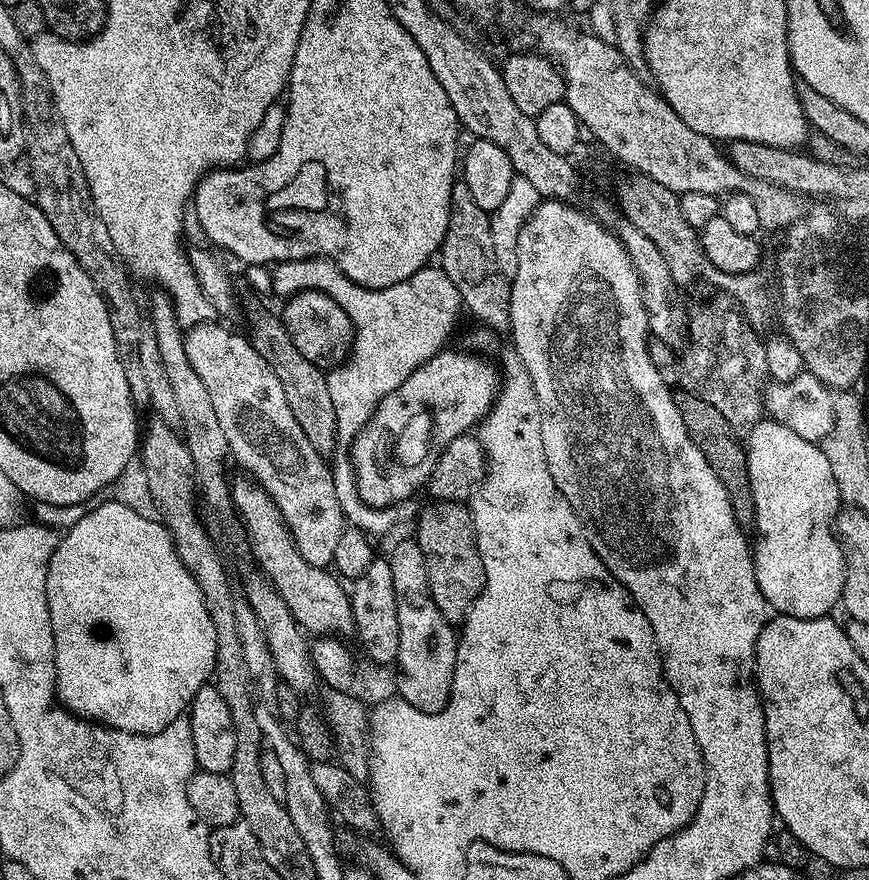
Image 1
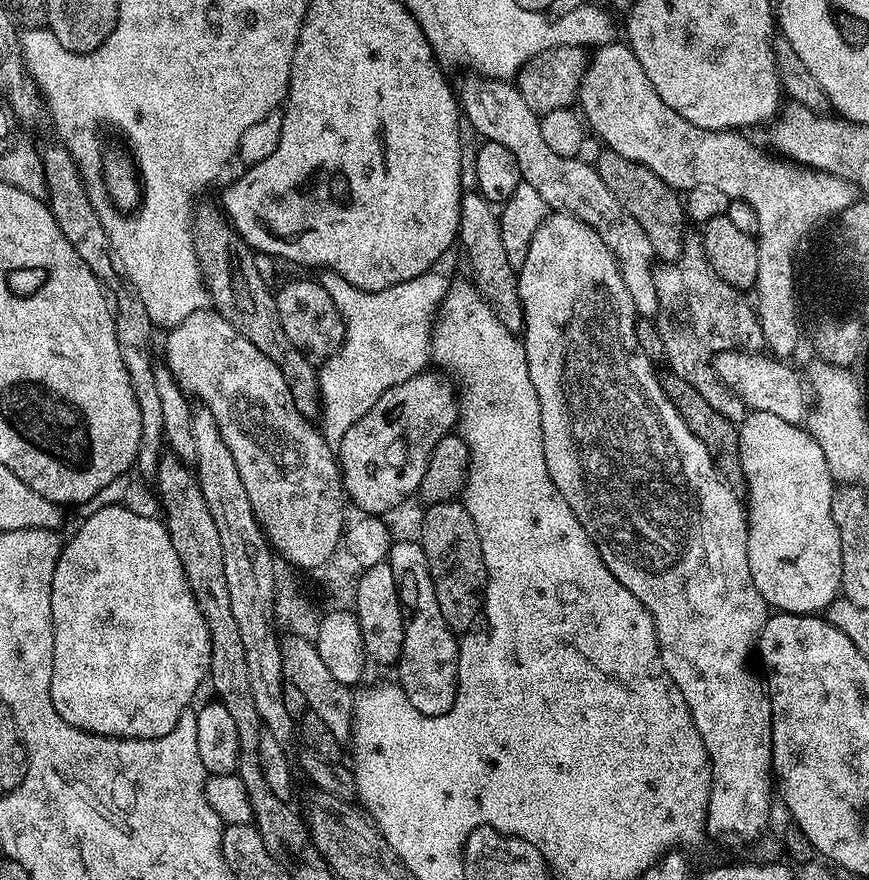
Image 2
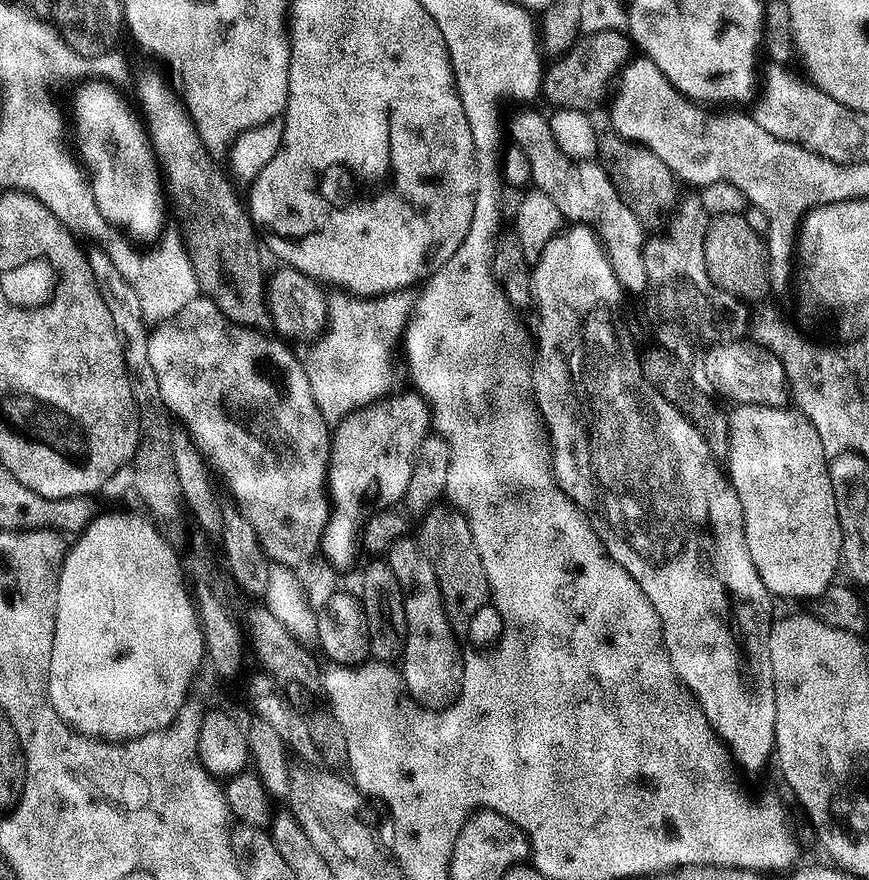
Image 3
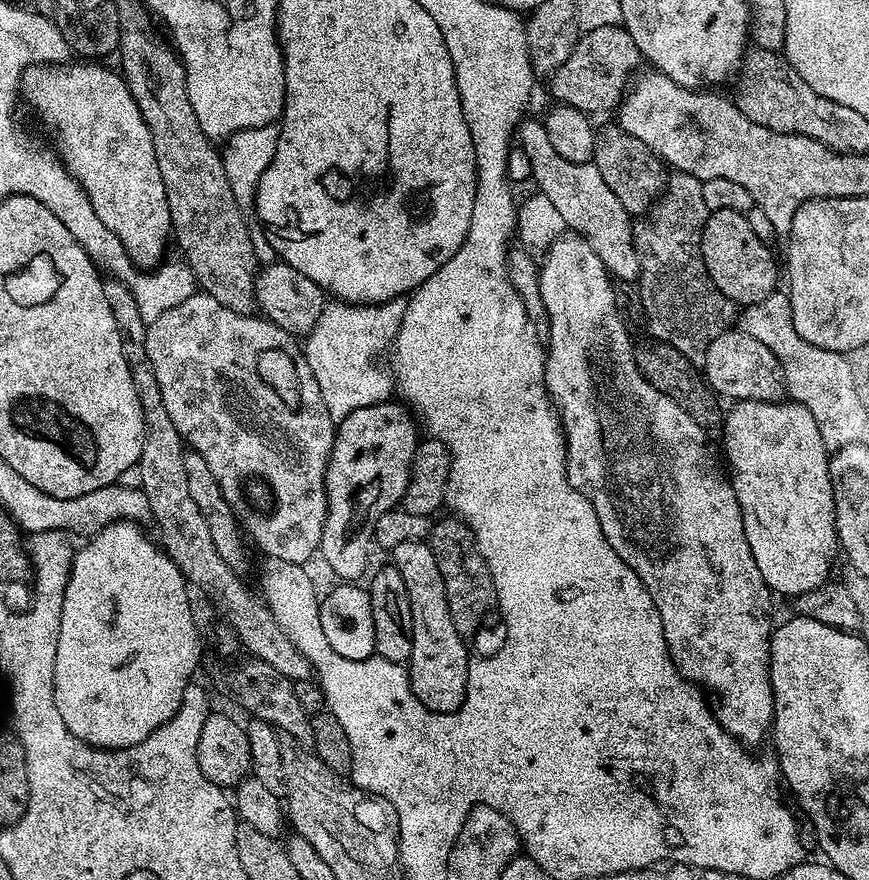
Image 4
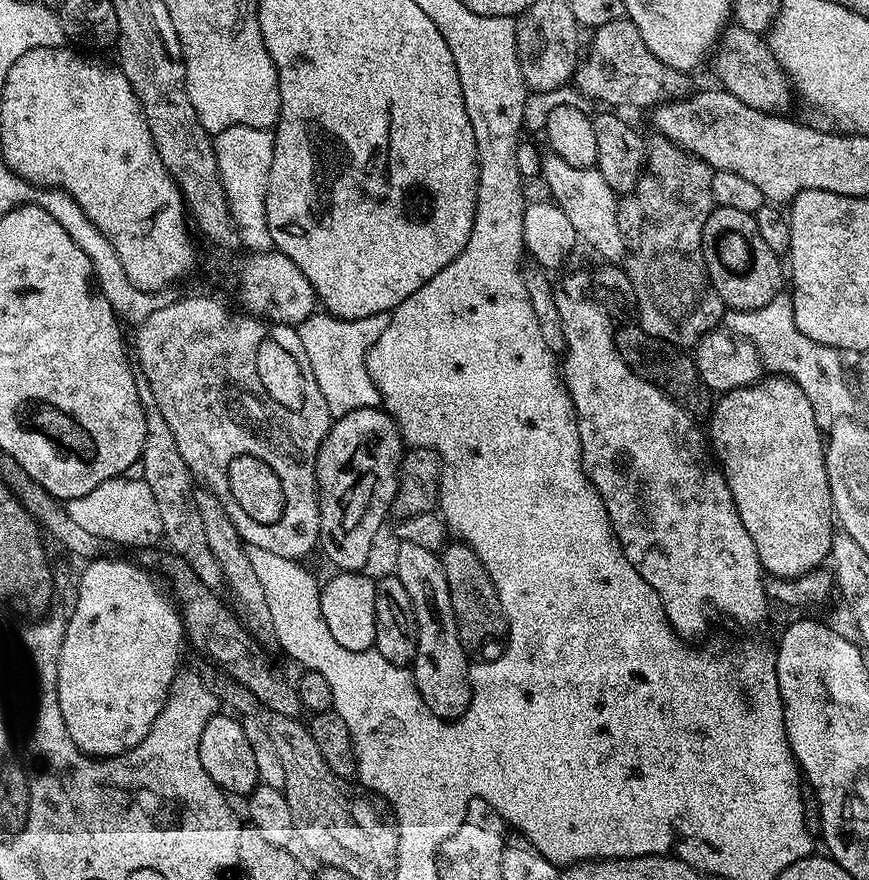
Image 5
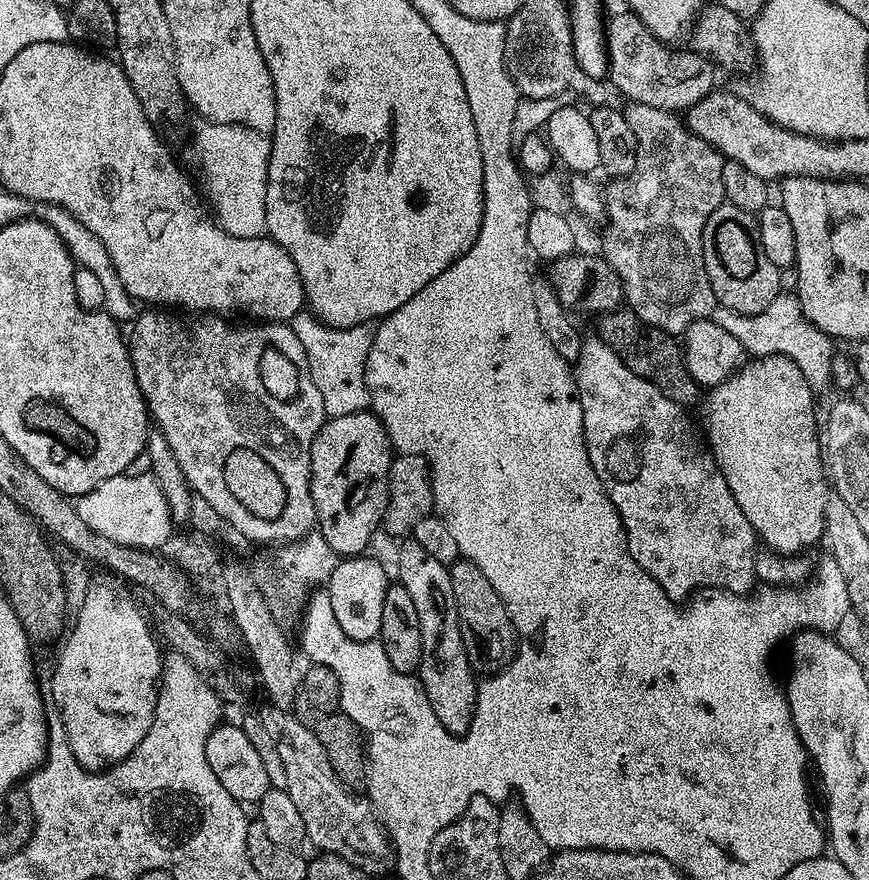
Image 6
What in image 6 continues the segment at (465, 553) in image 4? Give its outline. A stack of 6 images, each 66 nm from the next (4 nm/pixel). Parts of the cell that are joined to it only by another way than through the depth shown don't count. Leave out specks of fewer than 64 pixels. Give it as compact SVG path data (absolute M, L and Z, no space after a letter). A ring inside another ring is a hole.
M457 560L449 567L448 573L450 586L454 590L454 606L468 660L477 673L501 672L516 657L518 637L502 598L498 598L498 590L490 586L490 578L486 578L486 574L482 574L482 570L478 570L478 566L474 566L474 562L469 560Z

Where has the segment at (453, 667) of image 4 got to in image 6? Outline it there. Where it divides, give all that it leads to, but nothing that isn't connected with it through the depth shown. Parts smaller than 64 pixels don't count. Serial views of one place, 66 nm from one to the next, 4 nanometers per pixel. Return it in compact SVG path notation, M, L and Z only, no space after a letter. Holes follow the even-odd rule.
M408 538L396 552L396 572L398 582L410 594L414 606L418 610L418 626L422 630L422 658L418 669L418 683L428 699L428 708L434 710L436 722L442 725L447 732L453 732L456 736L463 736L468 731L472 716L476 713L476 685L477 673L468 660L468 655L462 642L458 614L454 606L454 590L450 586L449 565L438 562L438 558L426 554L418 542Z

